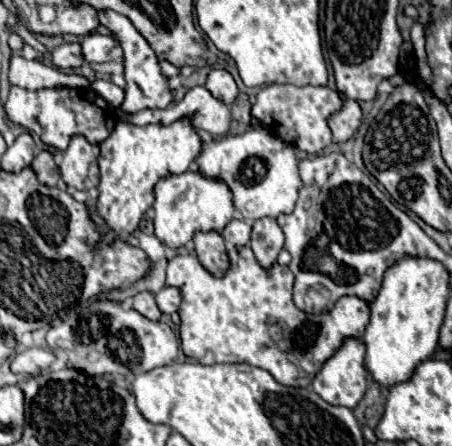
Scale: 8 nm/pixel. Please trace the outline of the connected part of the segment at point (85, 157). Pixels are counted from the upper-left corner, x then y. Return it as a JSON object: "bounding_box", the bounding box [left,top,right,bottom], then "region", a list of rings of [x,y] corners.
{"bounding_box":[59,136,99,190],"region":[[[75,136],[69,148],[63,152],[63,160],[59,164],[59,172],[65,184],[77,190],[95,188],[99,184],[97,156],[99,146],[89,144],[87,140],[83,140],[83,136]]]}

